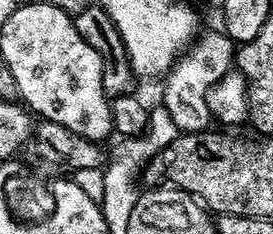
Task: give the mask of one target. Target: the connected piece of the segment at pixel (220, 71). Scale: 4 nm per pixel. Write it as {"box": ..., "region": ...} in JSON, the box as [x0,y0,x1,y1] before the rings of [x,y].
{"box":[162,30,234,133],"region":[[[220,30],[208,32],[203,36],[204,33],[199,37],[195,47],[173,67],[163,81],[165,84],[162,104],[168,108],[170,116],[181,133],[203,132],[209,127],[210,113],[207,107],[207,92],[234,68],[233,41],[229,40]]]}

